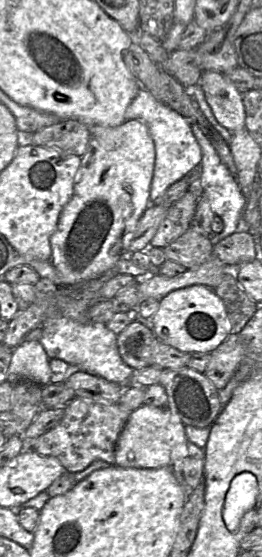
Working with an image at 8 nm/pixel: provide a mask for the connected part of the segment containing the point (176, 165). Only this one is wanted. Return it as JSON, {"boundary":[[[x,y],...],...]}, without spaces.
{"boundary":[[[141,87],[125,112],[125,119],[143,122],[149,129],[155,148],[155,164],[150,186],[150,203],[159,198],[172,184],[181,180],[202,160],[201,149],[186,118],[155,99]]]}

